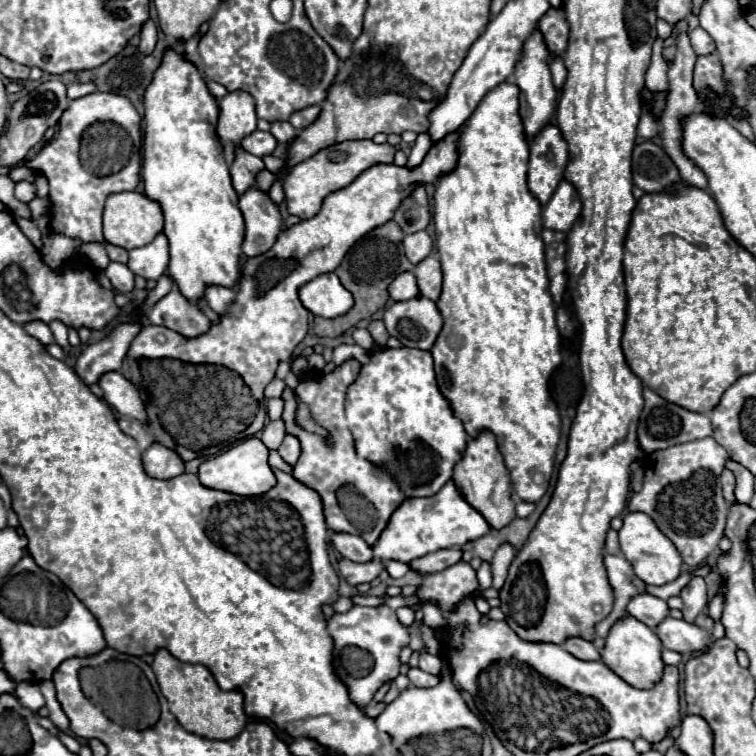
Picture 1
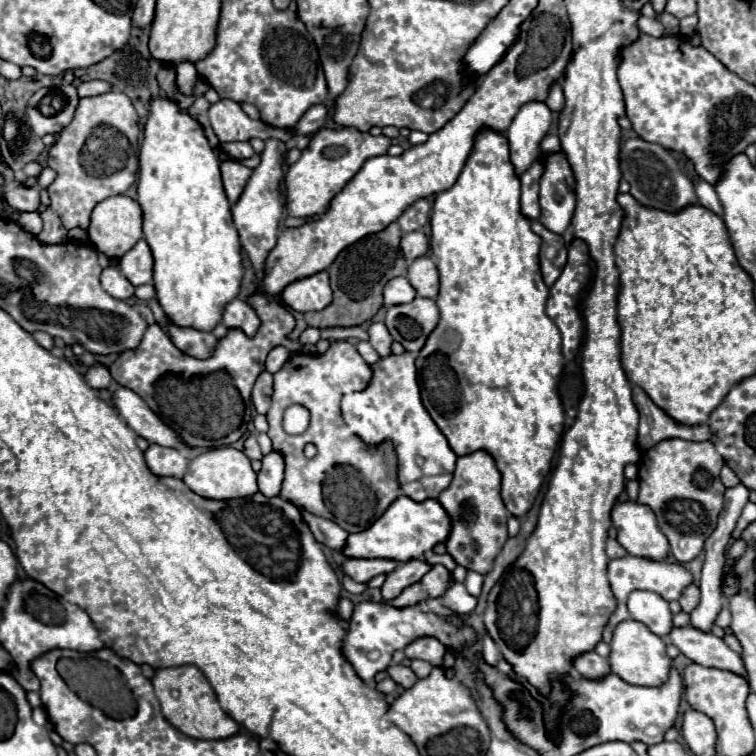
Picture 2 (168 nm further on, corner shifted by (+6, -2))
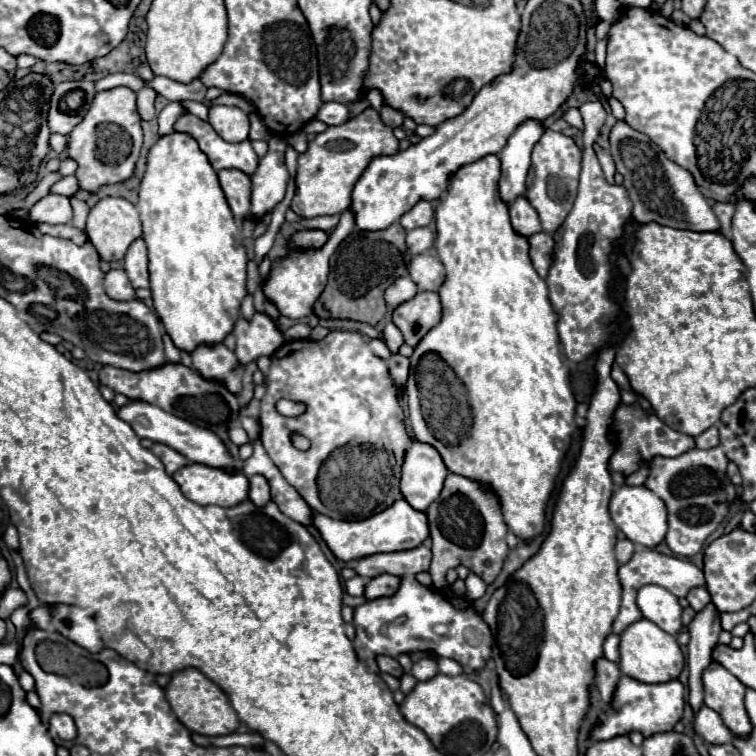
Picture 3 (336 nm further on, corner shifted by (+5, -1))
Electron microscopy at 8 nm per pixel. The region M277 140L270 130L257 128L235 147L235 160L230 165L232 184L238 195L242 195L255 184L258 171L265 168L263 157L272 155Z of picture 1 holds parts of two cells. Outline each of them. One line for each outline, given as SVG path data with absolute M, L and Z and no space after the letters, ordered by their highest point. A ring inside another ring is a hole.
M257 128L253 133L247 135L240 141L240 145L243 146L245 151L256 155L256 157L267 157L267 155L272 155L277 147L277 140L273 137L270 130L262 130Z
M243 146L235 147L235 160L230 165L232 184L238 195L242 195L255 184L255 176L258 171L265 168L262 157L256 157L245 151Z

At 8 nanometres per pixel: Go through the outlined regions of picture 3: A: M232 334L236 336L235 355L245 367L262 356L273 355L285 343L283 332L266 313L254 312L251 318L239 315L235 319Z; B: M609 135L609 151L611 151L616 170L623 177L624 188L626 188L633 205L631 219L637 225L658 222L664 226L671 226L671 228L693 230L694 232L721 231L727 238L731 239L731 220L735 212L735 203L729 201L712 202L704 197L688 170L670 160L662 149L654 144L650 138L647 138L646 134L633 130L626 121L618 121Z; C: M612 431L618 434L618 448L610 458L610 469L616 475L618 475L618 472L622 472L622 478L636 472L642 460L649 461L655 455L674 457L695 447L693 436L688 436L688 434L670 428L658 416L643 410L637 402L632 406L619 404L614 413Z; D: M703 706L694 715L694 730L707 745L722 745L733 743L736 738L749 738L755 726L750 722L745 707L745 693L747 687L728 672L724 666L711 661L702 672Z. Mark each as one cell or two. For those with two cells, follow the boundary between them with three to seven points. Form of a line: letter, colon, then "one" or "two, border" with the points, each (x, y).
A: one
B: two, border (712, 202), (711, 209), (717, 217), (721, 230)
C: one
D: two, border (703, 705), (705, 704), (711, 708), (734, 736)

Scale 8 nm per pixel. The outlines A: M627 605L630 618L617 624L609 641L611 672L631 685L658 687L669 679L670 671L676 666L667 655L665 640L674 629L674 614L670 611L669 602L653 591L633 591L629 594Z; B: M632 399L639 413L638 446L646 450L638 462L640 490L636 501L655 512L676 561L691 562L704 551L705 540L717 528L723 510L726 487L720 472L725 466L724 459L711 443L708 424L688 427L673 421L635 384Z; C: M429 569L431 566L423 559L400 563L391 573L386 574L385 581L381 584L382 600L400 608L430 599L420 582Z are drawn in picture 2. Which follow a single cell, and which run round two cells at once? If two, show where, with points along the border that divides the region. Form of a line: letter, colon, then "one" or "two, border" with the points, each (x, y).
A: two, border (629, 618), (642, 622), (652, 632), (664, 639)
B: two, border (709, 440), (695, 442), (693, 440), (673, 437), (659, 441), (646, 450)
C: two, border (419, 582), (409, 584), (390, 602)

